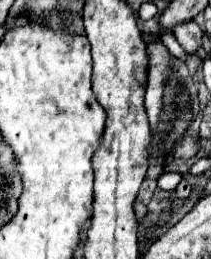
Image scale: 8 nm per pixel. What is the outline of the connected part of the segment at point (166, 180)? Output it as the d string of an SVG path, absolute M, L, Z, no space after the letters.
M166 172L158 178L157 184L158 187L165 191L173 191L181 180L181 174L177 172Z

